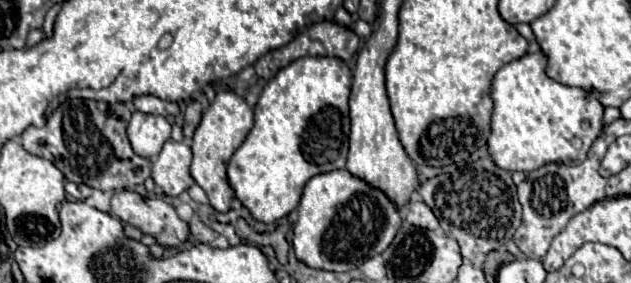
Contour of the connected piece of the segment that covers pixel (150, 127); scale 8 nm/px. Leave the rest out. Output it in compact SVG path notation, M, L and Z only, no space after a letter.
M133 112L127 125L127 135L139 156L155 160L163 144L171 138L171 124L165 120L165 116Z

